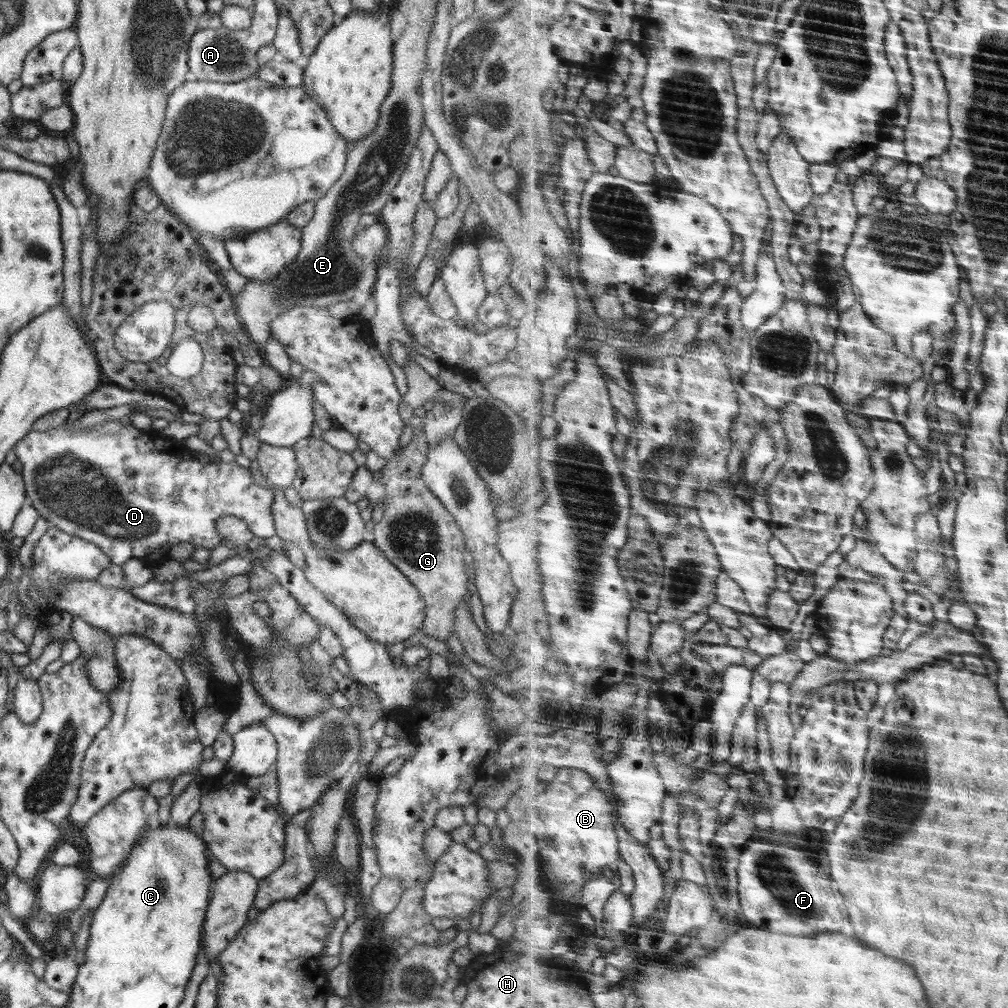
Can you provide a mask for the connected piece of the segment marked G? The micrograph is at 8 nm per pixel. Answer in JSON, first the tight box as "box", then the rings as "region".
{"box":[373,432,468,642],"region":[[[412,432],[412,442],[404,448],[400,458],[396,462],[388,462],[380,470],[380,480],[378,481],[384,487],[386,494],[384,499],[386,506],[384,516],[374,526],[373,543],[380,549],[380,552],[388,559],[396,569],[400,570],[408,581],[412,583],[421,594],[425,602],[425,619],[421,630],[432,638],[444,640],[447,642],[450,632],[455,630],[455,610],[461,604],[466,592],[468,592],[468,571],[464,563],[465,540],[460,527],[456,524],[455,518],[448,513],[446,507],[440,503],[432,492],[427,488],[426,483],[422,481],[421,469],[428,462],[428,450],[426,442],[426,433]]]}

